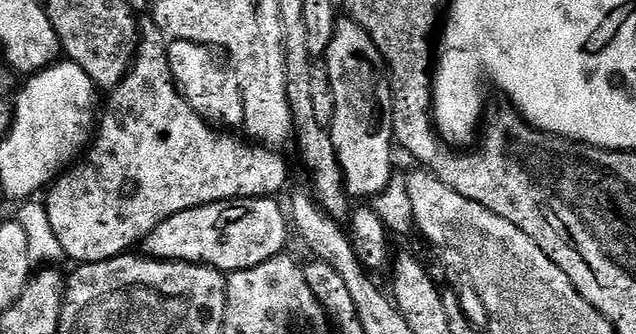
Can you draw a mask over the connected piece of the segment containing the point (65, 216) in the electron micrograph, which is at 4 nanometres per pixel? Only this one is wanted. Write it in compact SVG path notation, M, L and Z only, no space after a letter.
M148 25L145 31L143 28L142 43L143 46L139 48L132 66L128 69L128 74L124 76L123 81L117 87L111 88L109 95L112 96L109 97L108 104L105 107L103 104L102 114L98 119L98 130L94 135L94 142L87 148L83 158L75 165L69 166L46 191L46 196L48 195L46 206L48 208L48 216L50 217L50 225L54 229L54 237L58 237L65 256L69 260L72 258L74 261L73 264L76 265L106 261L107 259L113 259L119 255L131 252L135 248L132 247L135 243L136 246L143 244L148 234L158 225L162 225L162 221L166 221L174 213L182 213L186 209L194 209L207 203L221 203L227 199L263 199L265 197L276 197L279 196L279 191L283 189L288 181L288 167L284 164L283 157L280 156L283 154L277 153L275 150L263 145L253 145L243 138L240 138L241 140L235 139L237 137L235 134L227 133L228 135L219 135L218 132L211 131L208 128L209 120L198 112L197 108L174 86L171 69L169 69L166 62L166 51L164 48L166 39L155 26Z

